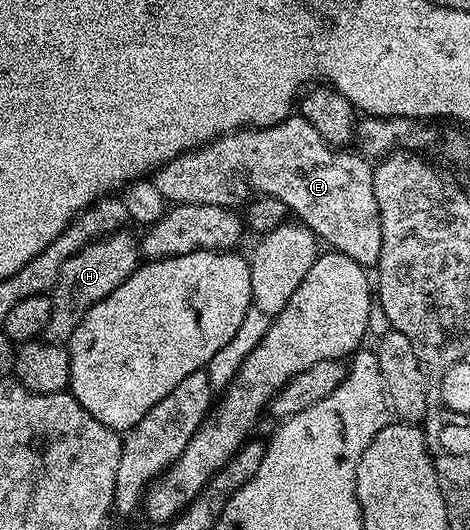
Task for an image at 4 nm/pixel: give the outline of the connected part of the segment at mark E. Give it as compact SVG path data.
M290 117L282 123L270 127L246 127L233 131L229 135L221 135L213 140L208 148L197 148L177 155L164 163L154 172L153 180L159 193L166 202L179 204L217 204L229 199L233 191L240 187L253 186L255 192L262 196L278 198L289 207L290 212L304 223L322 244L334 251L342 251L352 259L359 260L362 267L374 266L381 252L381 214L375 201L375 185L373 184L373 167L370 160L360 153L349 149L334 149L311 129L307 120Z

